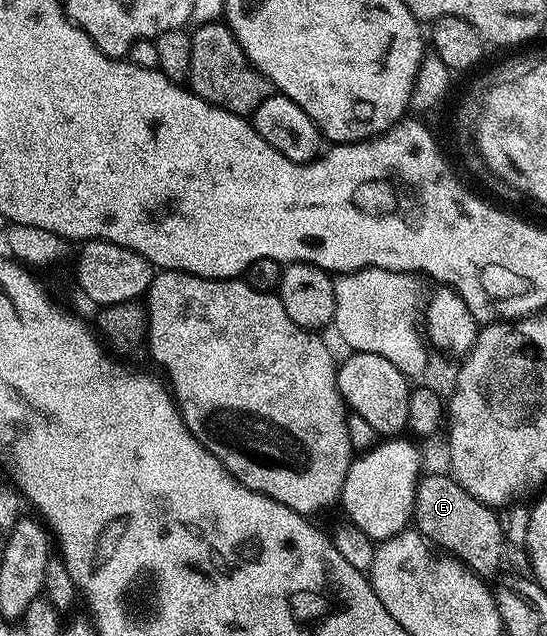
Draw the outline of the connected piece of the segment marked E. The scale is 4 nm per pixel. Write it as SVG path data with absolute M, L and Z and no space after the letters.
M424 474L420 478L419 486L415 488L414 530L418 531L432 548L454 557L464 566L472 569L479 577L488 577L487 575L493 574L503 559L503 527L495 515L498 515L496 508L477 501L477 497L470 495L450 474Z

